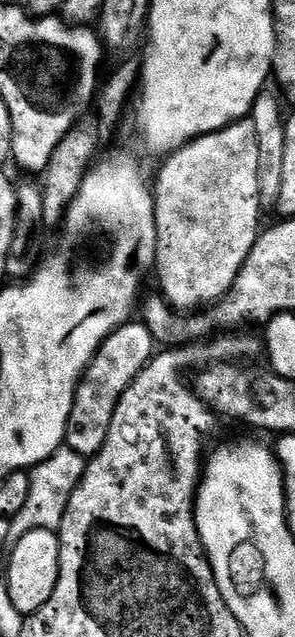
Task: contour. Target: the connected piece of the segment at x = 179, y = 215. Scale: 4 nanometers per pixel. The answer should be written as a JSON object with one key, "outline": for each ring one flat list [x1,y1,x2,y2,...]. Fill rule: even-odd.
{"outline":[[249,118,235,120,221,130,190,140,162,161,159,177,154,177,157,254,154,271,159,272,159,288,164,300,183,314,214,306,233,286,249,250,259,237,259,191,257,190,257,126]]}

